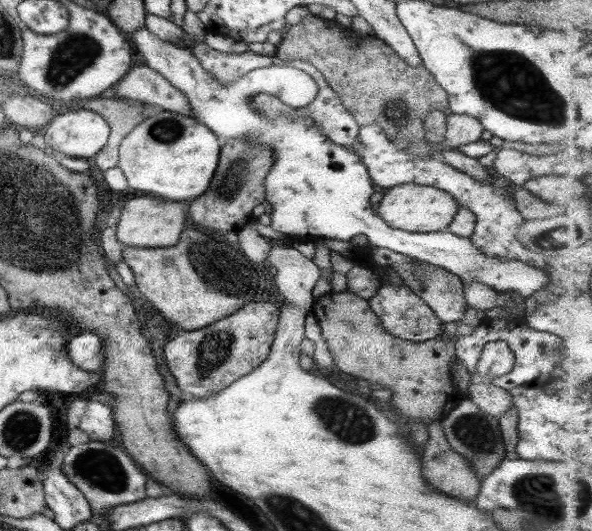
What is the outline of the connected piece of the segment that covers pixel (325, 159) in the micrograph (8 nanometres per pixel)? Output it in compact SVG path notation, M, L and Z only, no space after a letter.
M142 27L130 35L144 65L178 88L188 99L193 118L208 127L217 137L246 139L272 149L274 162L264 177L265 200L272 208L270 229L296 241L330 239L350 242L356 235L364 235L368 244L400 253L424 265L440 267L458 277L464 284L480 282L495 292L513 291L523 298L542 289L549 276L536 267L520 261L491 259L484 256L468 238L460 238L445 231L410 233L391 229L370 209L373 181L358 154L332 143L310 118L304 116L276 116L265 118L248 106L248 97L268 93L284 104L298 109L307 106L316 97L315 81L302 70L291 65L266 66L249 71L228 84L220 84L200 67L200 62L186 48L178 48L160 41Z

